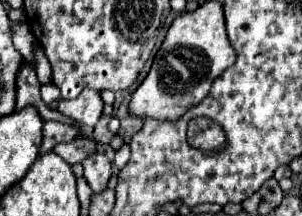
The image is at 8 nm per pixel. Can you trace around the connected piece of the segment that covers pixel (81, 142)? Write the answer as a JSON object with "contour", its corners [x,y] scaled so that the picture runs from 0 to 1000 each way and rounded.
{"contour":[[[262,611],[235,657],[189,667],[175,704],[195,713],[222,759],[255,759],[321,704],[321,657],[301,630],[281,630],[275,611]]]}

